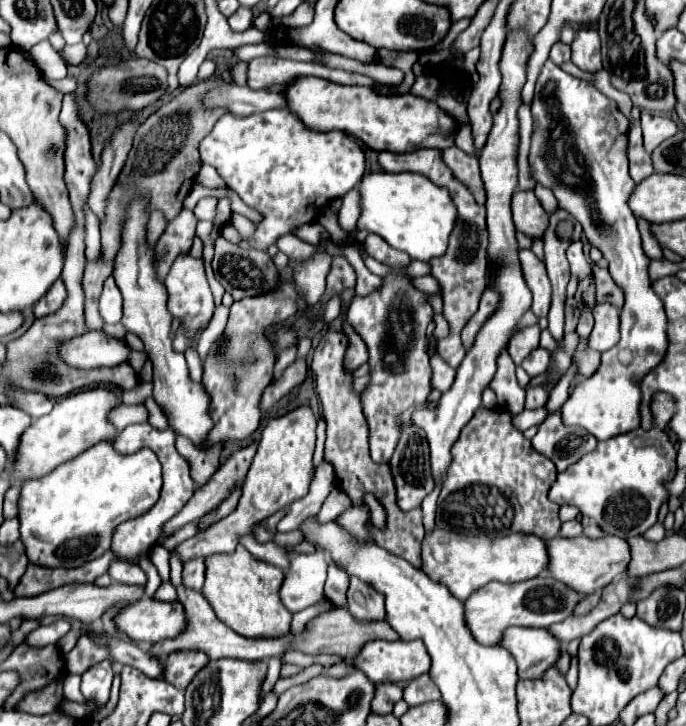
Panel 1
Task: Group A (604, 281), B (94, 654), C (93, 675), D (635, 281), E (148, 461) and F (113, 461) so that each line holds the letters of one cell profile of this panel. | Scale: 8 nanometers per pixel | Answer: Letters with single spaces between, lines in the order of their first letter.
A
B
C
D
E F

